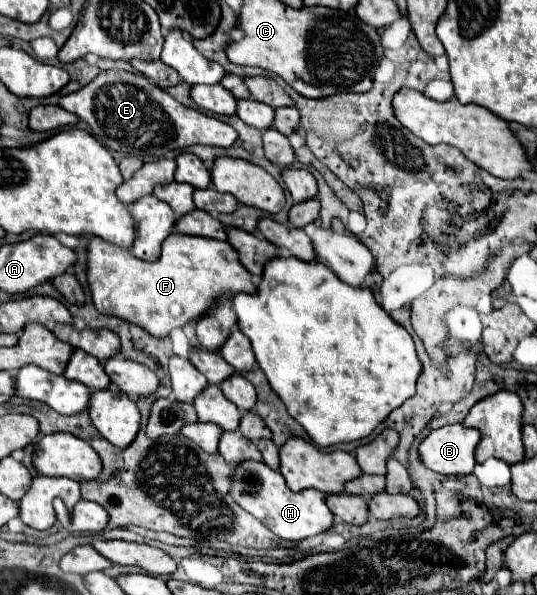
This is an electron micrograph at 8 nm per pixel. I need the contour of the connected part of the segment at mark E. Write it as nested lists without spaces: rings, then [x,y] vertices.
[[[101,72],[91,84],[79,92],[63,96],[59,106],[85,120],[93,134],[109,150],[141,160],[157,160],[169,152],[179,152],[193,144],[229,148],[237,140],[237,132],[215,116],[187,108],[171,98],[163,88],[155,86],[149,78],[137,72]]]

